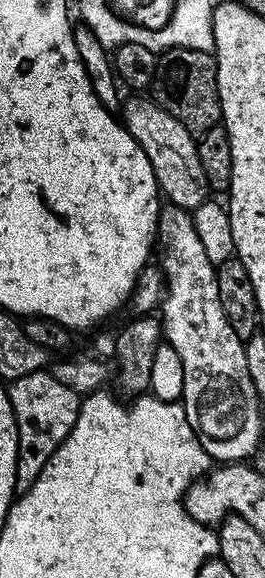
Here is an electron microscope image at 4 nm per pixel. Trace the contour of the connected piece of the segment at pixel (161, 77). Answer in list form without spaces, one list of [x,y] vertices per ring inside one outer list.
[[[172,47],[156,61],[156,76],[150,88],[151,98],[170,117],[182,121],[186,129],[197,137],[221,122],[220,98],[215,58],[207,51],[195,51],[189,47]]]

